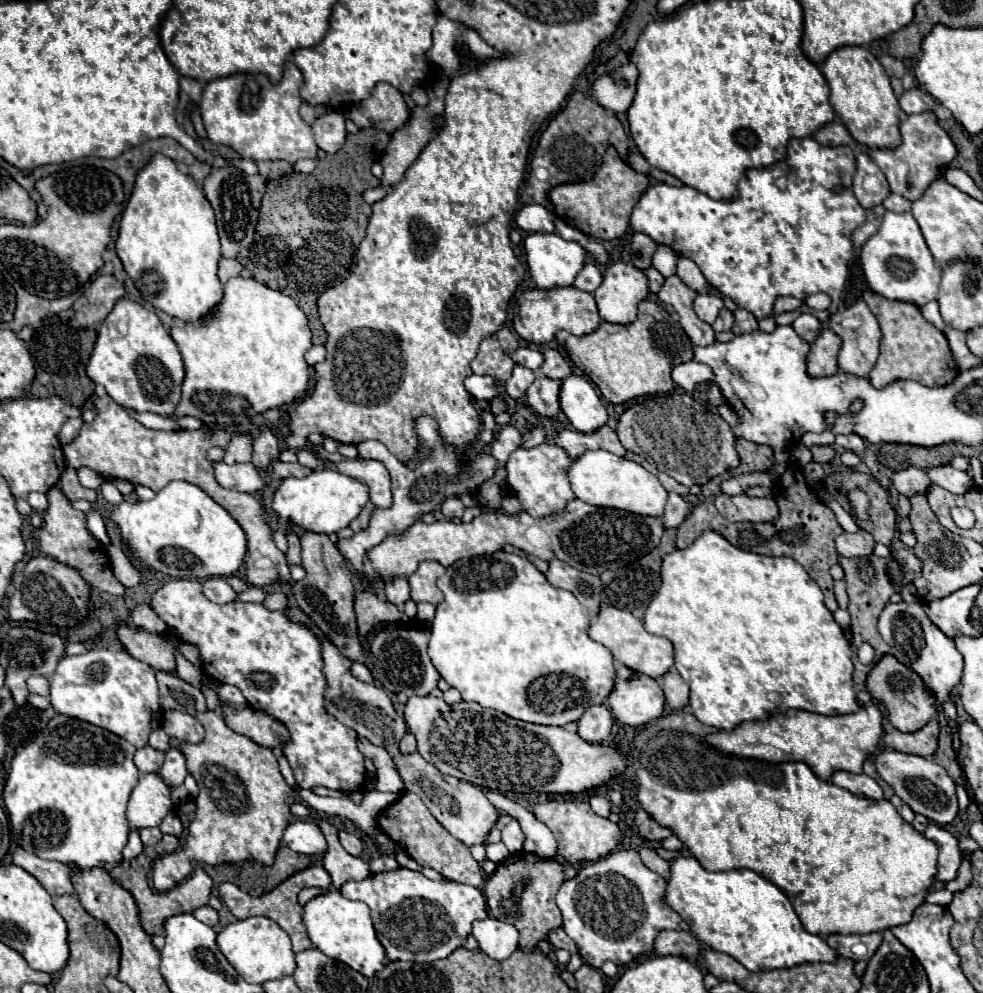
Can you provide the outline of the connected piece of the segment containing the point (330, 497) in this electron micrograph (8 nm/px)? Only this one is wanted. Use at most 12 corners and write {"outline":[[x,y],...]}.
{"outline":[[321,469],[285,479],[281,523],[339,533],[361,513],[369,487]]}

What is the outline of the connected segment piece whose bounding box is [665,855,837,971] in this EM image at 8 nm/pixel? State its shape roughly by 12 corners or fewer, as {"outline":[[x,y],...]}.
{"outline":[[671,861],[665,901],[749,971],[833,963],[751,869]]}

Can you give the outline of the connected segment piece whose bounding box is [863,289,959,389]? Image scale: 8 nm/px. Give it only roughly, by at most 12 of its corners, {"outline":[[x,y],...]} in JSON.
{"outline":[[873,291],[863,299],[879,319],[875,389],[897,379],[927,387],[959,369],[947,337],[919,307]]}

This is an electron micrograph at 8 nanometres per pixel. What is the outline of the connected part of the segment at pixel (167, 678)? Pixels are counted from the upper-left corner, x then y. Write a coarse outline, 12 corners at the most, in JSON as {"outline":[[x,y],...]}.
{"outline":[[157,671],[163,711],[207,711],[199,687]]}

